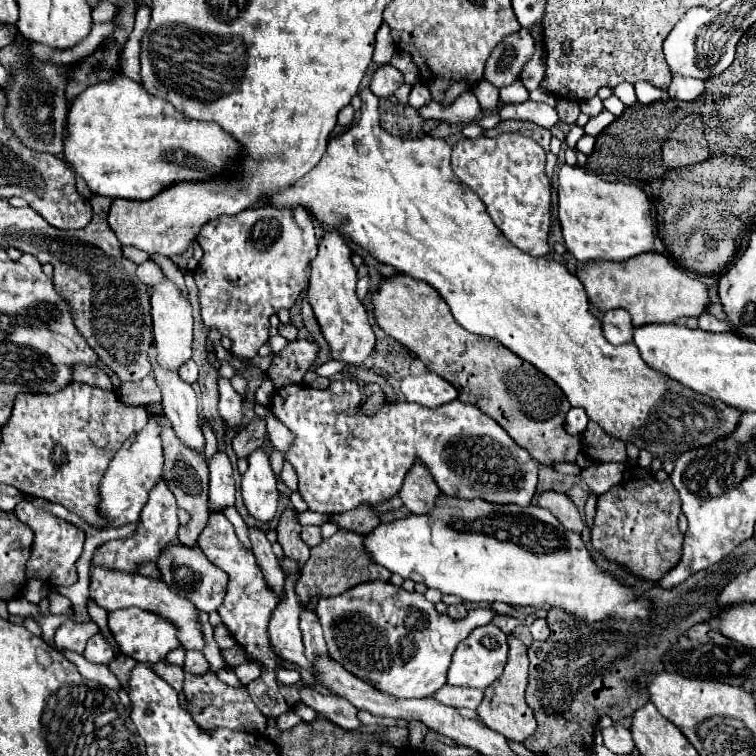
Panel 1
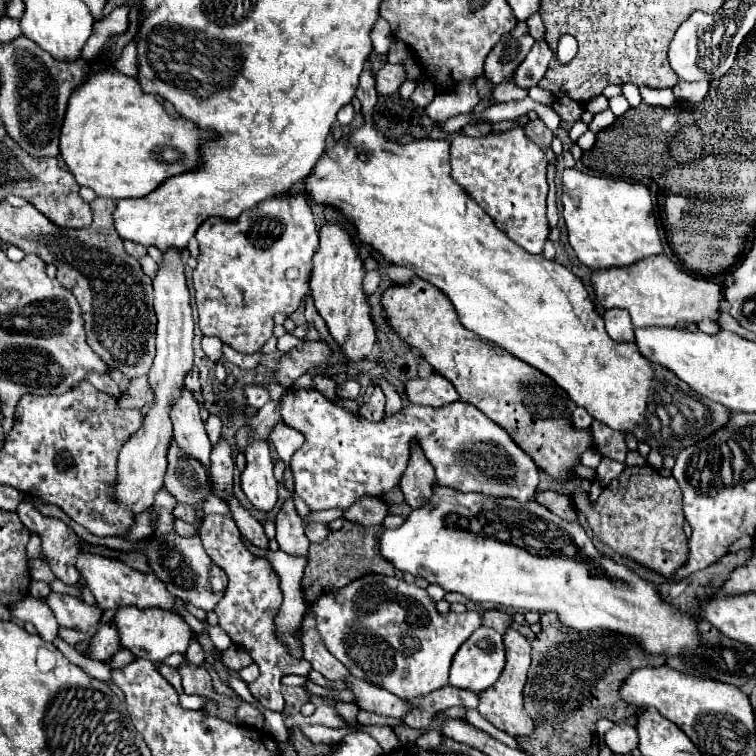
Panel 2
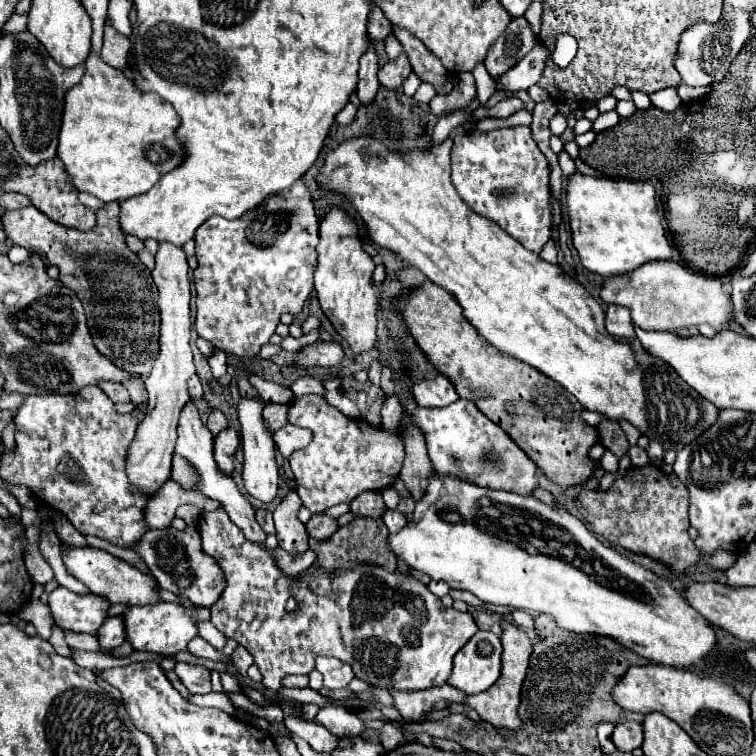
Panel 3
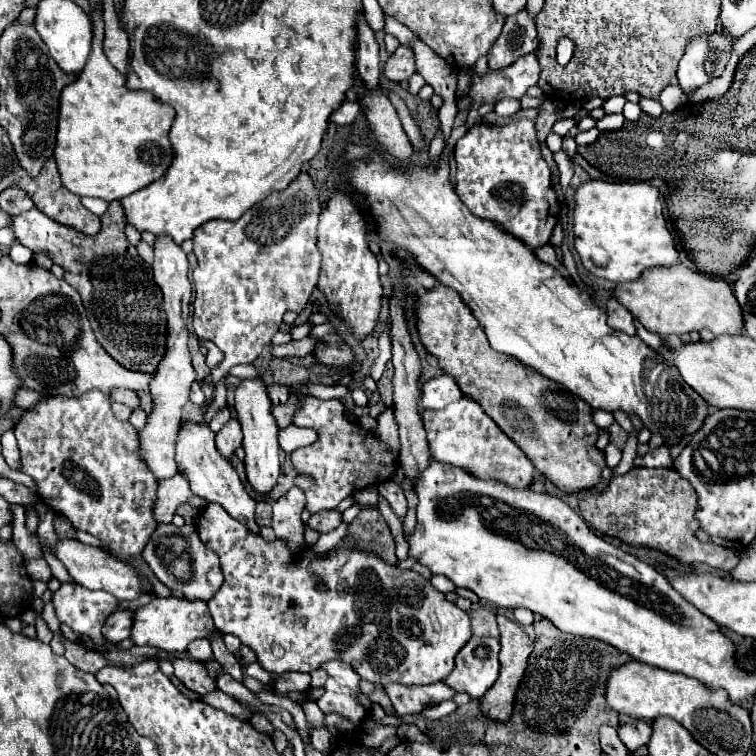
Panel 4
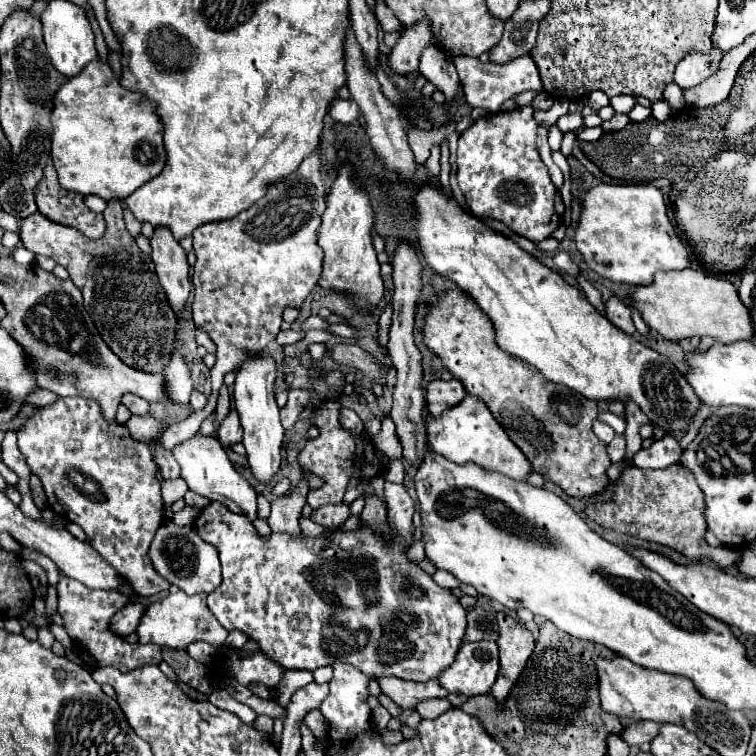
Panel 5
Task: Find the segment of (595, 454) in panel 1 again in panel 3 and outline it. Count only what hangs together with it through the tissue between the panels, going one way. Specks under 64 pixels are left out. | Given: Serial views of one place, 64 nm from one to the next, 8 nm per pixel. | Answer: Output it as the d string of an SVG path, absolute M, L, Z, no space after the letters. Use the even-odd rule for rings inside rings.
M604 420L604 422L598 426L598 434L600 434L600 442L602 442L608 450L612 450L618 458L622 458L622 456L628 452L630 444L628 444L628 440L626 440L626 434L622 432L622 428L620 428L614 420Z

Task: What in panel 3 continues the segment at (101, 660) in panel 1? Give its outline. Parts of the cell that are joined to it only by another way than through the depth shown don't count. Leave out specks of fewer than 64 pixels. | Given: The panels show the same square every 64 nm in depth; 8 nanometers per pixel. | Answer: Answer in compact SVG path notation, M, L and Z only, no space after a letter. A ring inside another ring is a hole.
M108 616L98 630L98 640L108 650L120 646L124 642L124 620L122 620L122 616Z

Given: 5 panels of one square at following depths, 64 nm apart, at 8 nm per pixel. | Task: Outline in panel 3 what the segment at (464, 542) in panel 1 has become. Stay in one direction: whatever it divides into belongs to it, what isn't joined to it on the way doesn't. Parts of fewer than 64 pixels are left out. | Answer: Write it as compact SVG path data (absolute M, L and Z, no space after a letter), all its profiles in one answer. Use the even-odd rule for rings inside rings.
M436 470L432 472L432 476L428 476L428 488L424 492L424 496L418 500L416 504L416 510L414 510L414 520L410 524L406 524L398 534L390 534L388 538L390 542L390 550L402 558L410 568L416 568L420 572L426 572L432 580L446 580L446 584L450 588L458 588L458 590L468 590L472 592L474 596L478 596L482 602L488 602L488 604L498 604L498 606L506 606L506 608L520 608L520 610L528 610L530 614L550 614L556 624L562 628L562 630L568 630L568 632L576 632L576 634L600 634L600 636L608 636L612 640L616 640L618 644L624 644L624 648L636 652L638 656L646 658L646 660L652 660L656 664L662 664L662 666L672 666L672 668L680 668L680 670L690 670L694 674L706 674L710 678L714 678L714 660L710 658L712 652L714 652L714 646L716 646L716 632L712 628L712 624L708 624L708 620L696 612L682 596L680 592L676 592L676 588L672 588L664 578L656 576L654 572L642 568L640 564L632 562L628 556L616 552L614 548L610 546L604 546L588 528L586 524L572 516L562 504L554 504L554 506L548 506L540 500L536 500L534 496L520 496L520 494L514 494L514 492L504 492L504 490L492 490L492 488L480 488L472 482L466 482L466 480L460 480L458 476L444 476L444 474L438 474Z

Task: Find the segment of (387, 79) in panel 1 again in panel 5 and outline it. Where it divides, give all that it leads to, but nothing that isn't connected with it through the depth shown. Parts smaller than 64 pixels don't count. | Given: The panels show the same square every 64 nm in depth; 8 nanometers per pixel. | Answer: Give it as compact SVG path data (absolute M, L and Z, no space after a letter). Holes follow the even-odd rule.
M420 20L414 26L406 26L396 46L390 52L390 66L398 74L410 74L418 68L420 54L432 46L432 26L428 20Z

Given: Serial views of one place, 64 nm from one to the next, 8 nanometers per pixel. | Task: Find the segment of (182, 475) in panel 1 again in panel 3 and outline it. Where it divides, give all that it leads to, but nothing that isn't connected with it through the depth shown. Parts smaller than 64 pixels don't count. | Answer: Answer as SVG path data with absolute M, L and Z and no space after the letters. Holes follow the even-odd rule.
M174 454L174 460L172 460L172 480L180 482L184 488L196 490L196 472L194 472L194 468L176 454Z

